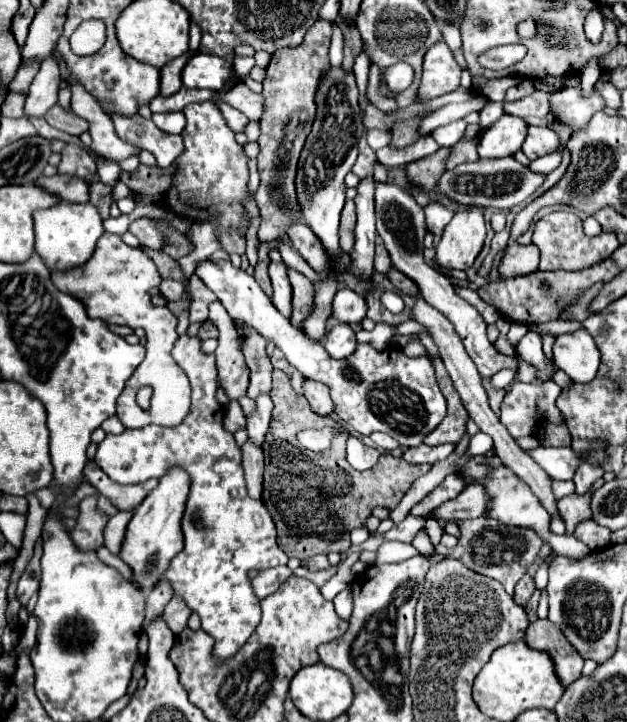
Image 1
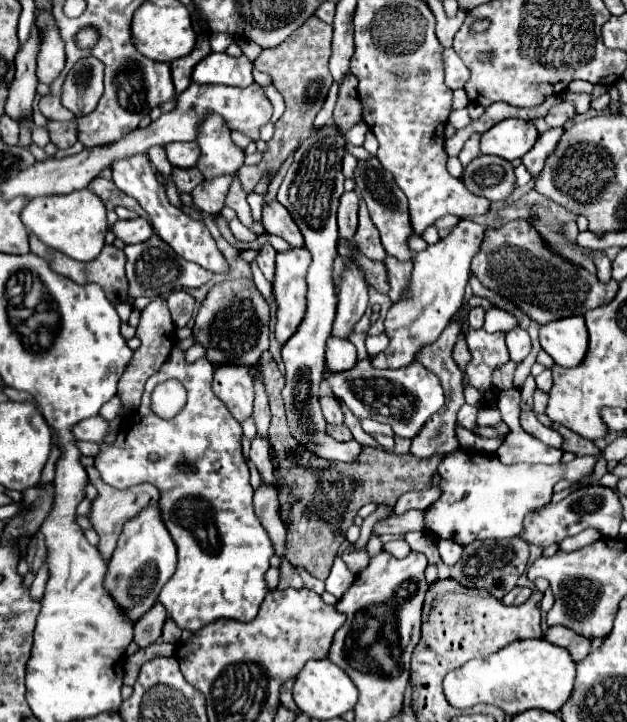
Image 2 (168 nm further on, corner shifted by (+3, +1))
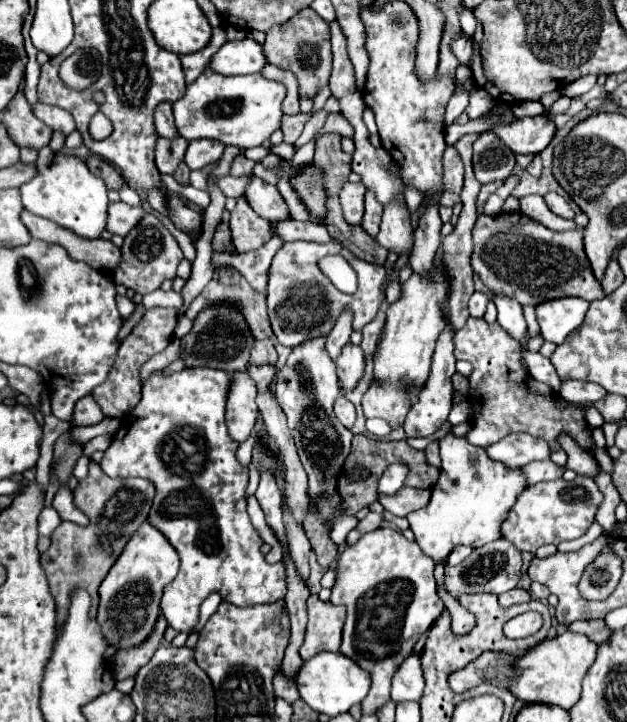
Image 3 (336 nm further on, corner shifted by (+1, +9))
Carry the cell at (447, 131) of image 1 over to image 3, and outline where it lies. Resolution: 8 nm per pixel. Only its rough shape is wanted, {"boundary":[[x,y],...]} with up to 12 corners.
{"boundary":[[483,88],[469,96],[467,116],[474,120],[497,106]]}

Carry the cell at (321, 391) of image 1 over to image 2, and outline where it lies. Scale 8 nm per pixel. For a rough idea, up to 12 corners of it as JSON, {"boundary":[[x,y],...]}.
{"boundary":[[333,396],[319,400],[323,416],[329,424],[341,424],[341,404]]}

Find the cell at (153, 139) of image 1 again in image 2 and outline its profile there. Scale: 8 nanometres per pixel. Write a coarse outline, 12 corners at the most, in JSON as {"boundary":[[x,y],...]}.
{"boundary":[[195,142],[167,144],[165,154],[173,166],[191,168],[197,164]]}

